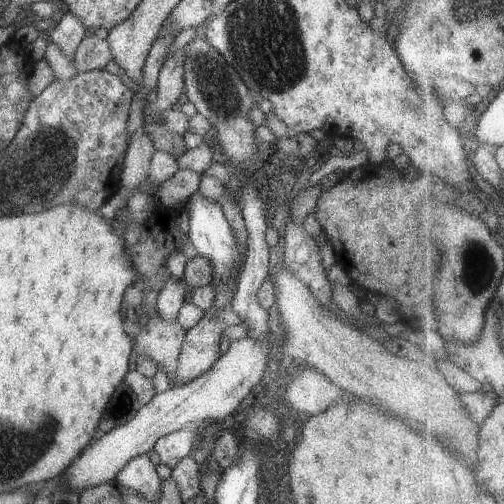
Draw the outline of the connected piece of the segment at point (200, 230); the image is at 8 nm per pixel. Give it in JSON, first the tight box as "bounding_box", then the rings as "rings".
{"bounding_box":[183,191,244,289],"rings":[[[195,191],[186,200],[186,206],[183,207],[188,217],[187,241],[191,242],[197,255],[207,259],[212,266],[211,288],[218,289],[221,285],[227,283],[234,288],[238,279],[244,252],[236,240],[233,238],[231,227],[223,214],[221,203],[216,203],[211,199],[204,198],[199,192]]]}

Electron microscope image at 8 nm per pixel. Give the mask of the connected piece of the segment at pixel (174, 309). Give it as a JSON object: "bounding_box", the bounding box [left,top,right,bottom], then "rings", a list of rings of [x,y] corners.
{"bounding_box":[156,277,188,321],"rings":[[[169,277],[160,288],[156,298],[156,313],[159,318],[166,321],[175,321],[188,295],[188,288],[185,281]]]}

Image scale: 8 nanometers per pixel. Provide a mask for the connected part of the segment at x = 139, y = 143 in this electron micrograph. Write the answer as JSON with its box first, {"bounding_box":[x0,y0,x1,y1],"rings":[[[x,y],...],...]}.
{"bounding_box":[119,128,154,191],"rings":[[[138,128],[131,136],[124,152],[122,169],[119,174],[119,187],[125,186],[130,191],[137,188],[148,177],[149,160],[154,153],[151,138],[143,128]]]}

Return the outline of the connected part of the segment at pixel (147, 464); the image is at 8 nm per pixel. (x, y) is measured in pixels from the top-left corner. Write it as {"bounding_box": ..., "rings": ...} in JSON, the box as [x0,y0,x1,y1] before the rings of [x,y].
{"bounding_box":[114,453,160,501],"rings":[[[149,453],[128,460],[114,478],[121,486],[133,489],[147,501],[154,501],[160,495],[160,480]]]}

